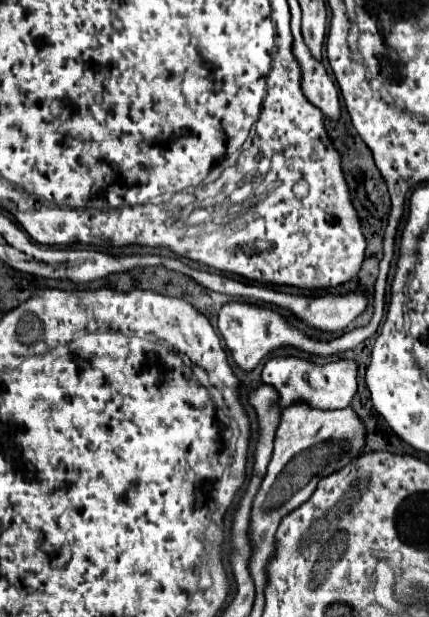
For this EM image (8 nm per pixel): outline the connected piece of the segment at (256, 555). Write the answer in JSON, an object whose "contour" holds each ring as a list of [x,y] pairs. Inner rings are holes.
{"contour":[[[297,405],[295,409],[287,409],[287,413],[281,415],[281,423],[275,433],[273,457],[261,481],[261,487],[253,499],[249,515],[247,531],[251,541],[249,575],[253,579],[253,585],[259,585],[259,589],[263,591],[263,585],[267,581],[265,565],[275,553],[273,539],[279,521],[287,513],[291,513],[291,509],[297,509],[303,501],[307,501],[307,497],[311,497],[315,485],[323,477],[331,475],[335,469],[341,469],[351,459],[359,457],[359,453],[363,453],[363,447],[365,447],[365,425],[353,413],[351,407],[331,413],[319,413],[319,409],[303,409],[303,405]],[[325,445],[333,449],[325,449]]]}

